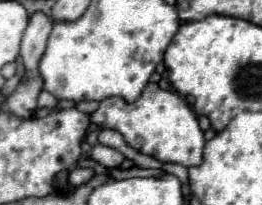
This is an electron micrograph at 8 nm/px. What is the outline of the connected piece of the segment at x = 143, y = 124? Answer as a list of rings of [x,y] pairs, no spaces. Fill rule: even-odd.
[[[147,83],[135,103],[127,103],[115,97],[103,99],[97,111],[89,115],[89,119],[99,129],[119,131],[133,149],[143,155],[151,155],[161,163],[179,163],[185,167],[193,167],[203,161],[205,137],[197,123],[197,115],[183,97],[179,97],[175,91],[161,89],[155,83]]]

